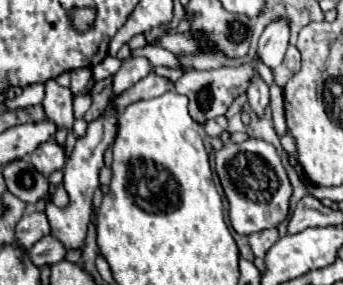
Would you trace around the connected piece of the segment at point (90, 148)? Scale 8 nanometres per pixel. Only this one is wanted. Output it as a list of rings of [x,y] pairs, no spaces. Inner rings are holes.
[[[107,108],[105,114],[97,120],[93,120],[87,128],[87,134],[77,140],[73,154],[69,156],[65,170],[63,170],[63,186],[71,198],[67,208],[58,208],[52,202],[49,202],[45,209],[49,226],[53,236],[57,236],[61,240],[61,244],[67,250],[77,250],[83,246],[85,242],[85,234],[87,234],[87,224],[91,218],[91,206],[93,206],[93,192],[99,186],[99,170],[103,168],[103,152],[109,148],[109,144],[113,144],[113,136],[117,134],[117,116],[113,112],[113,108]]]

